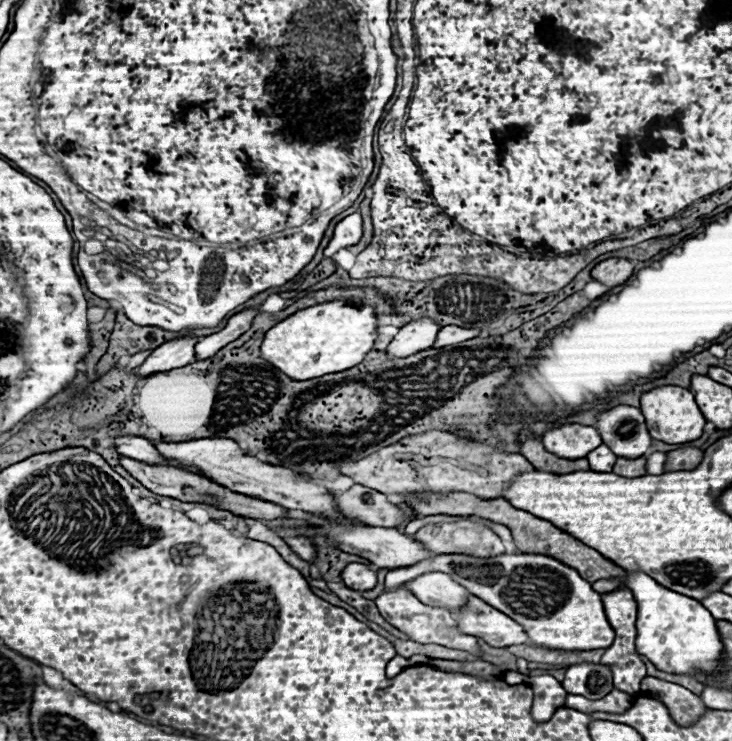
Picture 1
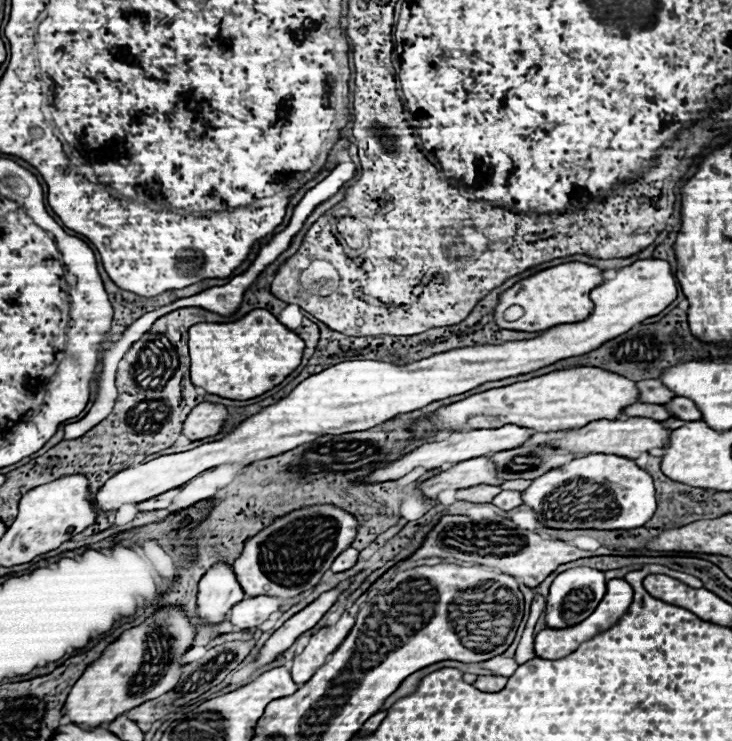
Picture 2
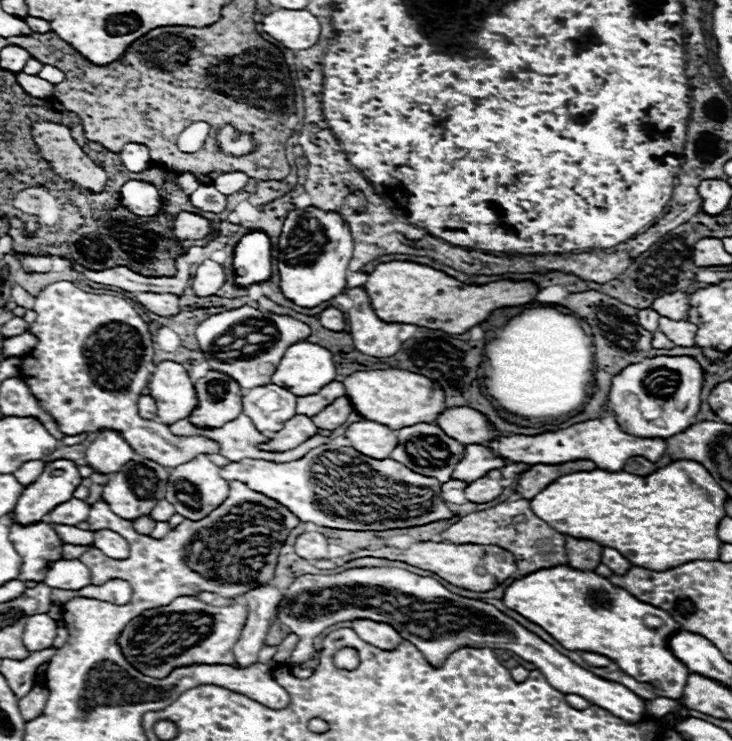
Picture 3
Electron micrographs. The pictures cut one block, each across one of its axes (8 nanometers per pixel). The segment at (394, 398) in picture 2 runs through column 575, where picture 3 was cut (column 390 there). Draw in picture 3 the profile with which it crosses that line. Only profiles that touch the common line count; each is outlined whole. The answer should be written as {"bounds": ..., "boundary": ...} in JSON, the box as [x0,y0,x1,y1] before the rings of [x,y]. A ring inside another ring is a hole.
{"bounds":[346,288,402,358],"boundary":[[[348,288],[346,292],[352,300],[352,308],[348,310],[348,324],[354,348],[374,358],[394,356],[402,346],[398,340],[400,324],[382,322],[374,314],[370,300],[362,288]]]}

